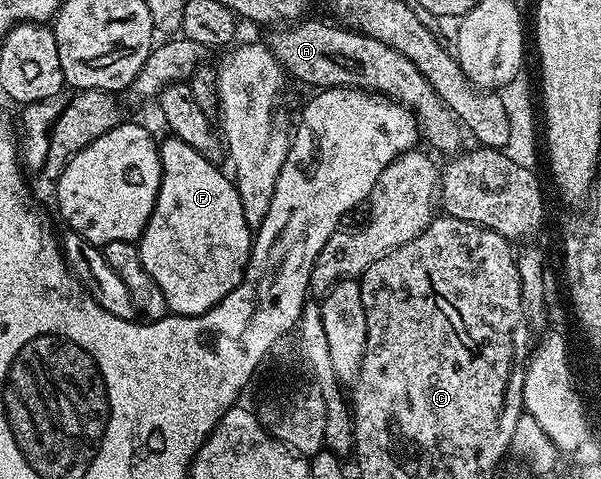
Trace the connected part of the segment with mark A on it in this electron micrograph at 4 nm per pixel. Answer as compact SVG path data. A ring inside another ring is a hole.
M302 19L288 26L278 27L267 39L271 54L290 77L310 84L313 90L327 88L361 88L401 104L417 119L417 127L423 140L437 152L457 154L462 151L463 125L435 94L435 90L419 74L415 62L411 62L399 50L387 46L361 32L352 31L336 23L324 24L321 20Z

